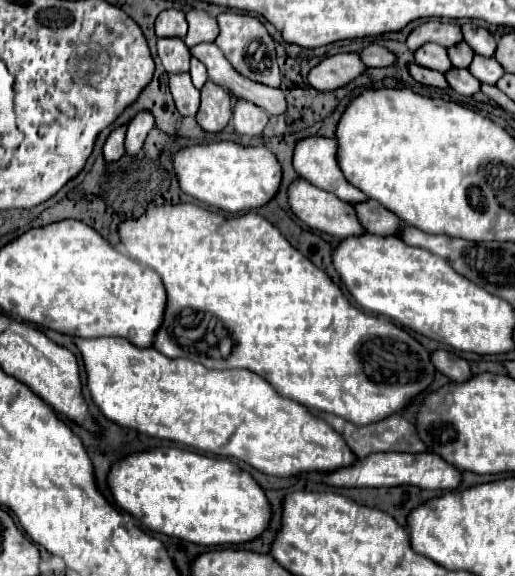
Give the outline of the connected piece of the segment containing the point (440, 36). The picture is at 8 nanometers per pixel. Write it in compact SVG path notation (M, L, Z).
M426 21L414 27L406 39L410 51L416 51L424 43L438 43L442 47L452 47L454 43L462 41L460 25L442 23L442 21Z

